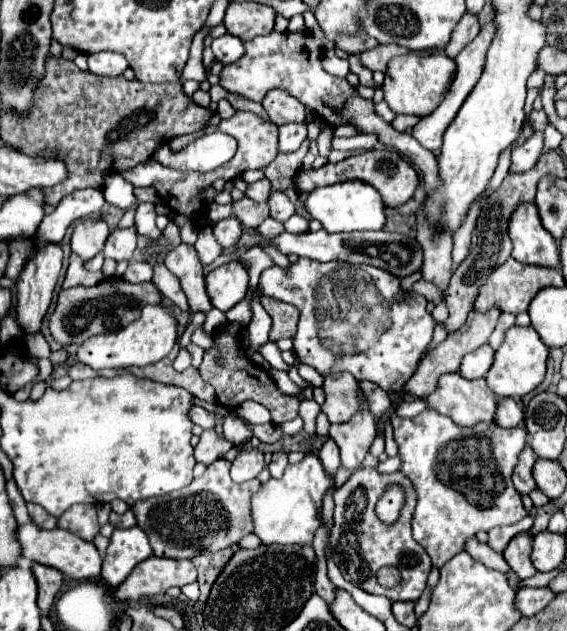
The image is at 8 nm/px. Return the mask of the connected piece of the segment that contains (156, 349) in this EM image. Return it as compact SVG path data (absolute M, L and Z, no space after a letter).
M151 304L143 308L143 314L139 320L131 322L119 332L113 334L101 334L95 338L85 340L77 348L77 362L91 366L93 370L103 370L103 368L127 368L127 366L149 366L165 358L171 348L177 342L177 320L175 316L163 306L163 304Z

